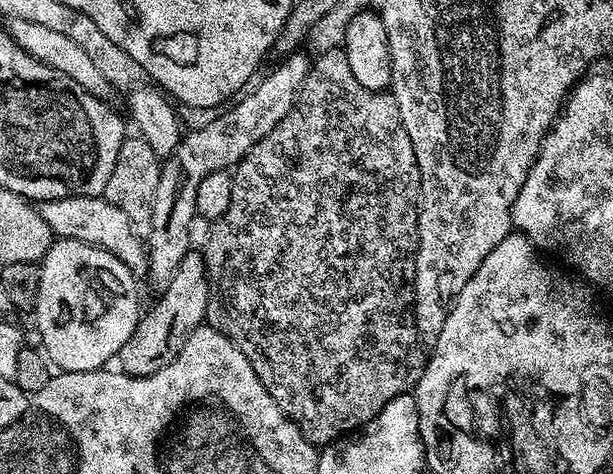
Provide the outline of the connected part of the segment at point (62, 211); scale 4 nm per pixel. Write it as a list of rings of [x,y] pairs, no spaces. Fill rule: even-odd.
[[[66,196],[44,200],[38,205],[41,218],[49,222],[52,233],[65,240],[76,240],[97,246],[109,254],[113,254],[137,278],[147,275],[147,249],[144,237],[133,234],[133,226],[129,226],[129,218],[125,218],[122,210],[117,210],[113,202],[104,200],[102,196]]]

